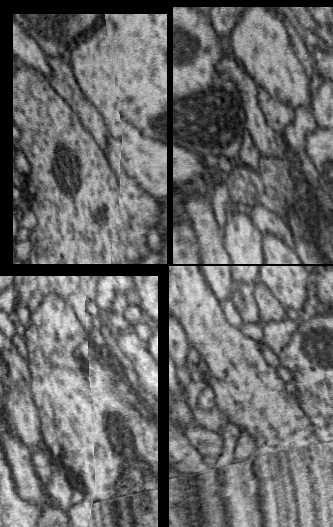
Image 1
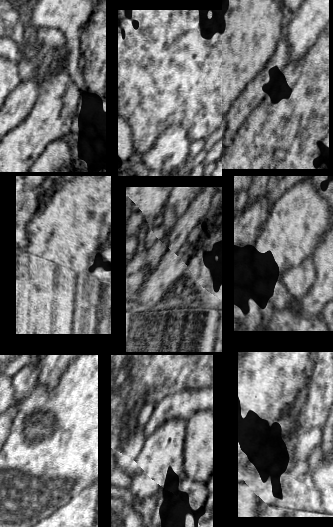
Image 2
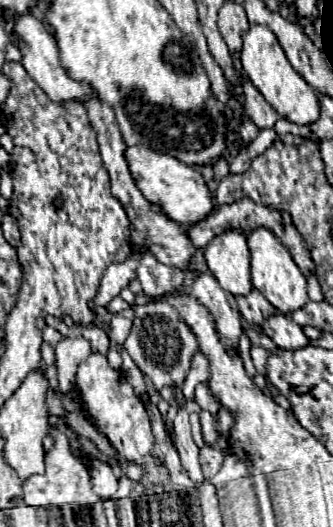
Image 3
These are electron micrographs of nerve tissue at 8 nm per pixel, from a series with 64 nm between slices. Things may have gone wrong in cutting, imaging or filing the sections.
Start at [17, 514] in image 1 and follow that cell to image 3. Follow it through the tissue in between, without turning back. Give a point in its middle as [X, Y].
[22, 419]

